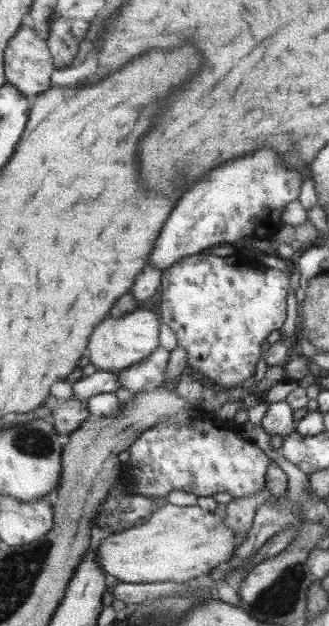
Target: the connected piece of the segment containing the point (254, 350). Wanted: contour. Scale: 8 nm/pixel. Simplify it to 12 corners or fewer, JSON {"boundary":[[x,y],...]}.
{"boundary":[[245,253],[160,274],[186,366],[245,386],[288,276]]}

